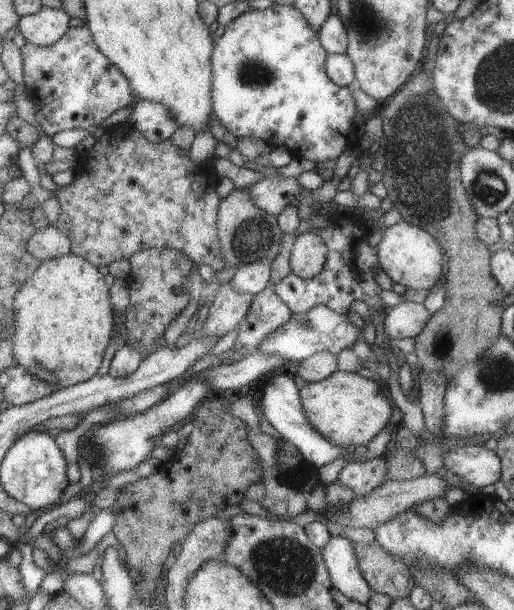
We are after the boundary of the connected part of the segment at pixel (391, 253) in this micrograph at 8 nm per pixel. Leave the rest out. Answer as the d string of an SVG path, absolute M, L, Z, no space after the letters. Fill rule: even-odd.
M399 220L395 226L385 227L383 238L376 247L380 267L387 276L407 289L429 291L443 274L441 248L438 241L419 226Z

